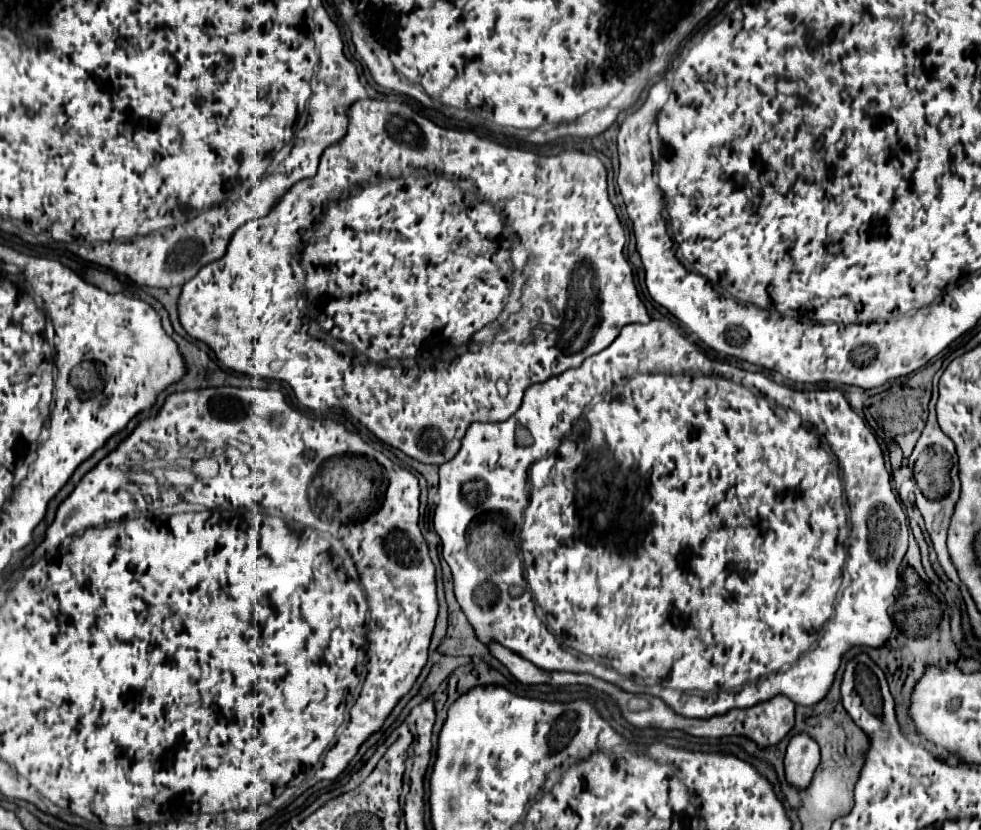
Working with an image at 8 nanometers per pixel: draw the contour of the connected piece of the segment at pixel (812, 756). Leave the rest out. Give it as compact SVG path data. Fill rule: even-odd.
M804 731L792 735L786 749L786 759L784 759L788 783L796 785L798 789L808 787L818 763L820 763L818 743Z

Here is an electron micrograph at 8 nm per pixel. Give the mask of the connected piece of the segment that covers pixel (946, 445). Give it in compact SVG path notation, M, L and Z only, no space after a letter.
M934 411L930 413L926 427L914 447L914 453L910 455L910 463L912 463L912 473L916 479L916 487L918 487L918 495L916 495L916 505L926 521L926 529L932 537L934 549L938 553L938 561L944 567L946 575L960 587L960 577L958 571L950 559L950 553L946 549L946 537L948 537L948 525L950 519L954 515L954 507L958 503L960 497L960 479L958 479L958 455L954 449L952 439L938 427L936 423L936 415Z

